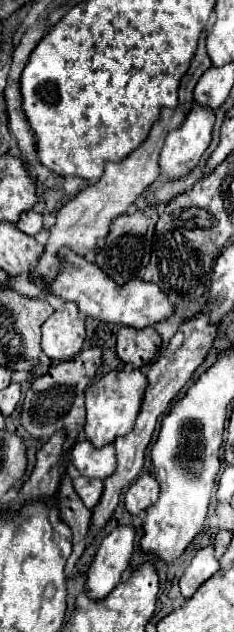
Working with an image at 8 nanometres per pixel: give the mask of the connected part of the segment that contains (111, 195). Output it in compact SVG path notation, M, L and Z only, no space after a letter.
M206 30L200 34L198 40L198 48L196 54L190 62L190 70L184 74L182 82L180 82L180 90L178 90L178 106L176 108L162 108L160 118L154 122L148 138L142 142L142 146L138 146L134 152L130 152L126 158L122 158L120 162L108 162L104 168L104 176L84 188L82 192L78 192L70 202L66 202L58 212L56 212L56 224L50 228L50 240L46 244L46 254L42 254L40 262L38 262L38 274L50 274L50 270L54 270L54 266L58 266L58 250L68 246L72 248L76 254L86 254L90 250L96 250L96 242L98 238L104 238L110 230L112 220L118 214L124 214L134 202L136 198L160 176L160 166L158 166L158 156L160 156L160 148L164 144L164 138L170 130L176 130L182 126L186 114L192 108L192 92L196 82L200 80L200 76L212 66L210 58L206 54L204 48L204 40L206 40Z

